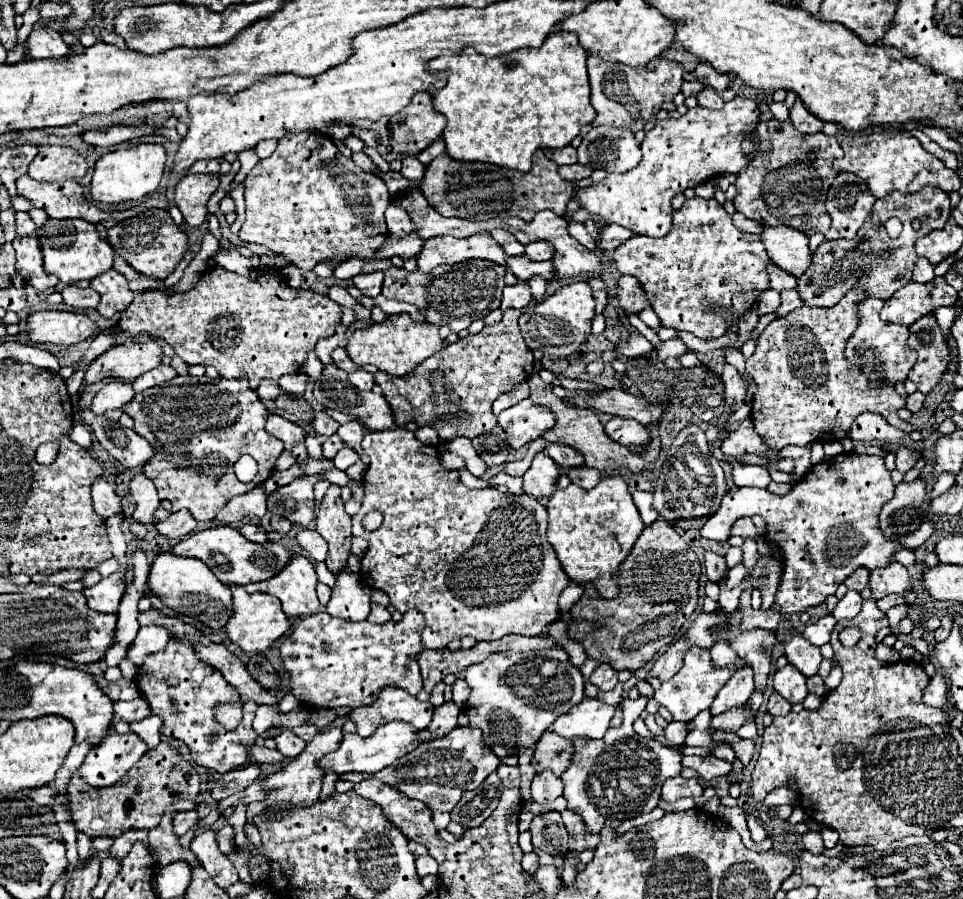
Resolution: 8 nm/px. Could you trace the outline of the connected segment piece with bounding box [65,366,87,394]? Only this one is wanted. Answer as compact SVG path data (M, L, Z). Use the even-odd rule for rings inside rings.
M87 366L81 367L82 370L77 370L73 373L73 375L65 380L67 391L70 394L75 394L79 391L79 387L84 379L85 372L87 370Z

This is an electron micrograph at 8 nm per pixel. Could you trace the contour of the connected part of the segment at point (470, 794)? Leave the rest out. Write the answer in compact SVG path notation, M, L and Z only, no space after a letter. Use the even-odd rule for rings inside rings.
M490 773L478 789L462 793L462 799L450 811L452 821L460 823L464 829L482 825L482 821L490 817L490 813L496 809L500 795L502 795L500 777L496 773Z

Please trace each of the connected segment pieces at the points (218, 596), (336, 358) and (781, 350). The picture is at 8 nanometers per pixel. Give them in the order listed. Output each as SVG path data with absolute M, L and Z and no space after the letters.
M158 553L152 561L148 575L148 589L166 607L180 615L188 615L212 629L222 629L230 617L232 593L230 587L220 583L216 575L194 557L178 557L174 553Z
M338 347L338 349L332 351L332 363L334 363L338 369L346 371L346 373L358 369L358 365L354 365L354 363L350 361L350 357L348 357L348 353L346 353L344 347Z
M852 289L840 299L840 303L830 309L804 305L782 319L774 319L756 339L756 351L750 359L746 359L746 373L756 383L752 401L752 423L762 441L772 449L782 449L786 445L808 445L814 441L840 441L848 435L854 419L866 411L882 415L890 425L902 429L904 433L914 431L910 423L904 423L898 417L898 409L906 405L906 399L900 397L892 385L870 385L860 369L852 369L844 359L844 345L858 325L856 305L862 299L866 299L866 295L860 289Z

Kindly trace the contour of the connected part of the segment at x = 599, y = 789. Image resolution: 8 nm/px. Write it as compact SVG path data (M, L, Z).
M644 695L638 699L622 699L624 721L618 729L610 727L602 739L574 739L574 755L562 773L564 797L568 809L578 813L592 833L600 833L604 825L616 827L624 819L652 811L660 801L662 783L682 771L682 753L678 749L640 737L632 729L632 723L640 717L646 703L648 697Z

